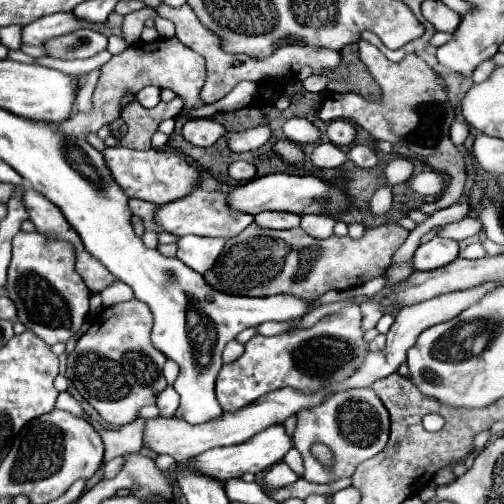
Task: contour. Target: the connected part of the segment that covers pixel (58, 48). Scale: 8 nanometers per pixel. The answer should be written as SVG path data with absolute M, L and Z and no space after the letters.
M76 30L58 38L50 38L44 42L46 56L58 60L74 60L74 58L90 58L102 50L106 50L108 38L94 30Z

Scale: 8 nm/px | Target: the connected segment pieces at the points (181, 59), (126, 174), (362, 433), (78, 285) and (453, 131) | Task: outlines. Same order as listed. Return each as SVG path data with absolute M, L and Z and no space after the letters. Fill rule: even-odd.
M168 38L166 48L158 48L158 42L150 42L150 44L140 42L134 48L128 48L126 52L112 56L100 68L100 72L102 72L100 80L92 94L92 108L88 112L76 112L70 120L62 122L58 126L60 134L76 138L82 134L98 132L104 124L112 124L118 116L118 96L122 96L122 88L130 88L134 94L140 88L150 84L158 88L170 88L186 100L186 108L192 108L192 106L200 106L198 94L206 82L206 68L204 68L202 56L186 48L178 38Z
M116 146L116 148L104 148L102 154L106 158L108 168L114 172L114 180L122 184L128 198L142 198L154 204L168 204L190 194L200 182L198 170L192 164L188 164L180 154L174 152L154 150L154 148L132 150L132 148Z
M348 388L332 392L324 398L322 404L314 408L304 408L296 414L294 446L304 456L304 478L316 484L328 484L346 476L352 476L358 464L376 456L388 442L390 436L390 414L384 408L382 400L372 388ZM312 444L326 444L334 456L332 466L326 468L312 456Z
M18 232L12 240L12 262L8 266L8 296L18 308L18 320L42 336L48 344L68 342L86 322L90 290L74 272L74 248L66 242L48 242L38 232Z
M455 121L450 127L450 139L457 146L463 144L468 135L469 127L468 124L464 121Z

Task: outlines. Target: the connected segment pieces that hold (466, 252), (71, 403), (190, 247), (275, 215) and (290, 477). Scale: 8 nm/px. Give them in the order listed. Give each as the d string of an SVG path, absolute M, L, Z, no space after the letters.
M480 242L470 244L470 246L466 246L466 248L460 252L460 258L470 258L470 260L484 258L484 256L486 256L486 250L484 250L484 246L482 246Z
M60 392L58 400L56 400L56 408L72 412L74 416L82 416L82 406L68 394L68 392Z
M182 236L178 240L178 254L176 256L192 270L204 274L216 264L224 244L226 244L226 240L222 240L222 238Z
M260 212L256 216L256 224L272 230L290 230L300 226L300 216L290 212Z
M278 462L264 472L264 484L268 490L278 490L278 488L290 486L296 480L298 480L298 476L290 470L290 466L286 462Z

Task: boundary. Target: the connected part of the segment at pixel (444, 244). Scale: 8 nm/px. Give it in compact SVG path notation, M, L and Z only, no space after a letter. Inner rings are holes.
M438 236L418 246L412 258L412 268L414 270L436 270L436 268L450 264L456 256L458 256L458 242Z

